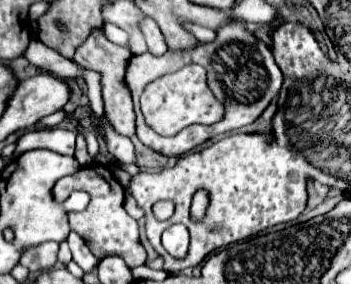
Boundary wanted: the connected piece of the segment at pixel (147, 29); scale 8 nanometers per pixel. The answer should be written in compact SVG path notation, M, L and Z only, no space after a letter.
M143 18L139 22L139 28L147 40L147 48L151 54L163 54L167 48L165 48L165 42L163 42L163 36L161 36L161 30L157 28L157 24L153 24L151 18Z

